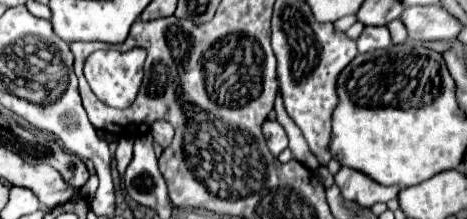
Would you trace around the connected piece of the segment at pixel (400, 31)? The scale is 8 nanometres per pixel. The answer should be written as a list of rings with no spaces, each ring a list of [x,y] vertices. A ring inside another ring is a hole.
[[[393,20],[393,22],[389,22],[387,28],[389,28],[389,32],[391,32],[391,40],[393,40],[393,44],[403,44],[403,42],[407,40],[407,28],[405,28],[405,24],[403,24],[401,20]]]

